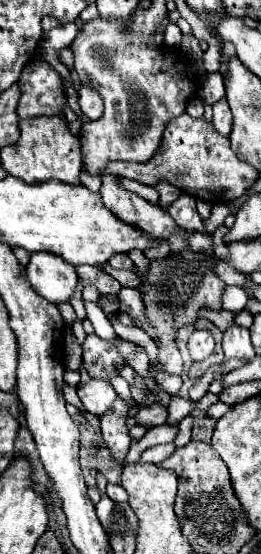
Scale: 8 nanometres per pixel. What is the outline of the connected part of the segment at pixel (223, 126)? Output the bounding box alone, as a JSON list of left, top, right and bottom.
[213,98,231,136]

